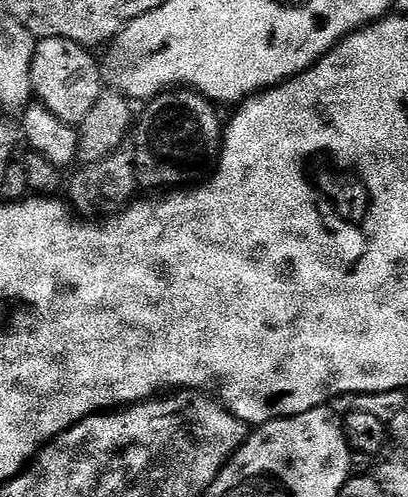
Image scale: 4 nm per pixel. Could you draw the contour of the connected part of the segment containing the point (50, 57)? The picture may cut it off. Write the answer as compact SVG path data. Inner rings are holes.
M42 37L31 59L31 83L34 98L47 106L63 123L79 127L95 107L103 92L103 74L98 58L93 58L88 48L71 39Z

